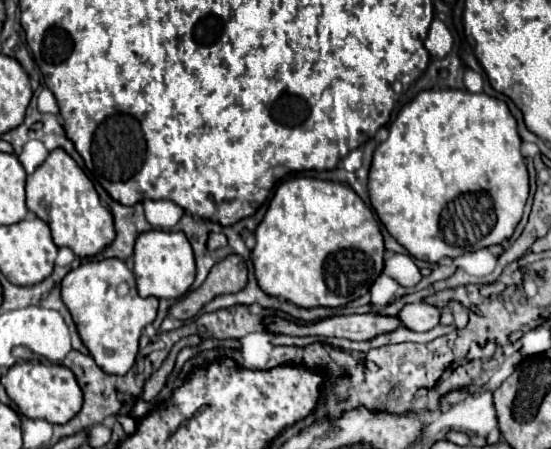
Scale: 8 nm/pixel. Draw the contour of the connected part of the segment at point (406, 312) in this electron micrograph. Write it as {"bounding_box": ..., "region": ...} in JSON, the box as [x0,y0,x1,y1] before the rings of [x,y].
{"bounding_box":[398,303,440,331],"region":[[[412,303],[412,305],[406,305],[398,317],[402,321],[404,327],[412,329],[412,331],[430,331],[434,329],[436,325],[440,325],[440,307],[434,307],[430,303]]]}

